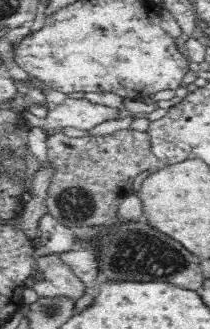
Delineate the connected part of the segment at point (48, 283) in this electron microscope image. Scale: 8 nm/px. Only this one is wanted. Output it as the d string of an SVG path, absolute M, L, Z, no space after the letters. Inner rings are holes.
M49 252L37 258L34 265L34 290L39 296L57 296L68 294L81 297L83 283L77 278L72 268L57 252Z

